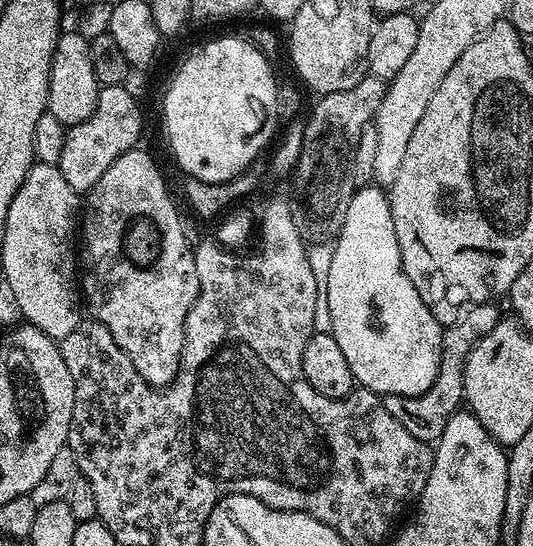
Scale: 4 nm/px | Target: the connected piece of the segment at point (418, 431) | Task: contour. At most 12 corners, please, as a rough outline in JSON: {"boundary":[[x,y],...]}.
{"boundary":[[483,303],[441,330],[440,371],[421,395],[385,395],[386,413],[435,444],[464,403],[466,357],[502,321]]}

